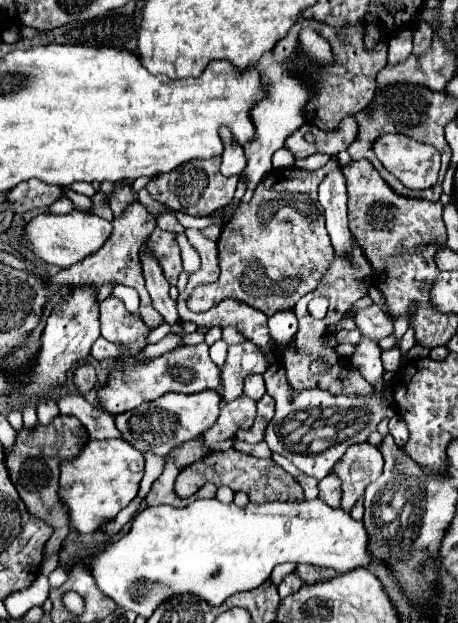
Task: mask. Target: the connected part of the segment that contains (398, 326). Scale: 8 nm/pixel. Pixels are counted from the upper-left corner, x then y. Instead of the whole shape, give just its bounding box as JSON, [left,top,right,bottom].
[394,306,415,341]

